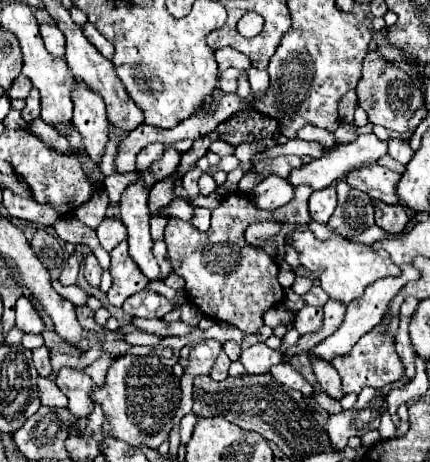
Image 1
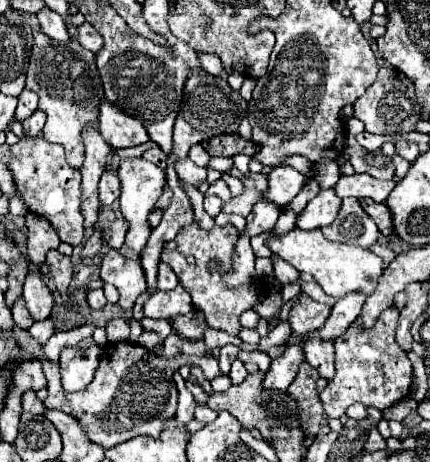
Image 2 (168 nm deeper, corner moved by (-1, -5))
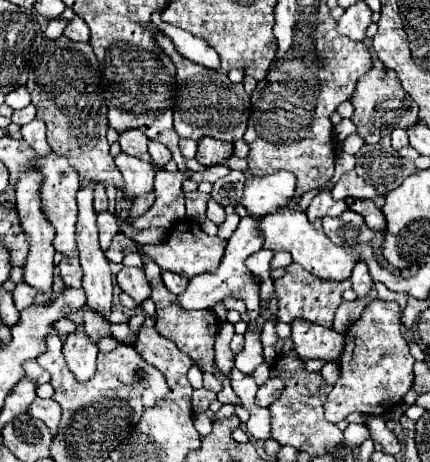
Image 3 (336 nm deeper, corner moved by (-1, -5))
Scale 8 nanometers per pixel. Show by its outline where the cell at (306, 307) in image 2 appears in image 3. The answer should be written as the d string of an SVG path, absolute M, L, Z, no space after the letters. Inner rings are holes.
M289 265L285 275L275 279L275 291L279 295L279 313L277 313L277 319L279 321L285 321L285 323L291 323L295 319L307 319L315 325L321 325L321 327L331 327L333 323L333 317L335 317L335 311L337 307L341 305L341 293L345 289L351 287L351 281L345 279L345 281L323 281L323 279L317 279L315 275L307 273L305 269L301 269L299 265Z

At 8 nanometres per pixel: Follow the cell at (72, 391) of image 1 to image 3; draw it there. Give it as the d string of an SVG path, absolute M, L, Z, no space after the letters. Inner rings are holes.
M77 329L75 333L67 335L63 343L63 355L69 371L75 375L77 381L89 381L93 377L97 345L91 343L83 329Z

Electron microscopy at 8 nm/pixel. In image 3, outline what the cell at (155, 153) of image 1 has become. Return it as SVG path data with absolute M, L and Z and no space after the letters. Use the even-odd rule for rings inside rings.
M149 141L149 155L157 169L163 169L163 165L167 165L167 161L171 161L169 149L159 141Z

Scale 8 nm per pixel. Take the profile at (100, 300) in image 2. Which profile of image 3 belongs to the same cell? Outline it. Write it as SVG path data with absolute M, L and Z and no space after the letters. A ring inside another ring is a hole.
M89 305L83 307L83 321L85 321L85 333L91 335L93 341L111 335L111 321L107 321L99 311L91 309Z

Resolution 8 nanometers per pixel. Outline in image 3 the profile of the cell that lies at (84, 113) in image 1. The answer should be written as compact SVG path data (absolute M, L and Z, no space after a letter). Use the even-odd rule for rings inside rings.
M89 181L87 187L81 187L81 191L77 193L77 205L79 205L79 217L77 217L77 247L79 247L79 261L83 267L83 289L87 293L87 305L99 313L103 313L105 317L109 317L111 313L111 297L113 297L113 275L109 269L109 263L99 247L97 241L97 213L93 209L93 189L95 189L97 181Z

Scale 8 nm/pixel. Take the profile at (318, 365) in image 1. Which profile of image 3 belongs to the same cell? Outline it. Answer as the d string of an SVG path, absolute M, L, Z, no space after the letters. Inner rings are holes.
M295 319L291 323L291 329L293 329L291 339L301 361L307 361L307 359L321 359L325 363L339 361L345 345L341 333L319 327L303 319Z

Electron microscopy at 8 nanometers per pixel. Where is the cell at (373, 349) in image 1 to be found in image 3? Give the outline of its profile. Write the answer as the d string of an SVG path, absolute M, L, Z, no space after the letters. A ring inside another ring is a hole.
M371 299L361 317L345 333L345 349L339 359L341 377L325 401L325 419L343 421L349 413L389 413L413 385L413 363L407 341L399 331L399 305Z

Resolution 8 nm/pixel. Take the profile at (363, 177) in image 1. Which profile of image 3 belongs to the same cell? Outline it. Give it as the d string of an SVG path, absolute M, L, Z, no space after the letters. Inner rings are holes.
M349 171L345 173L337 185L333 187L333 197L335 199L347 199L347 197L355 197L355 199L377 199L381 197L379 191L369 185L365 179L361 179L355 171Z

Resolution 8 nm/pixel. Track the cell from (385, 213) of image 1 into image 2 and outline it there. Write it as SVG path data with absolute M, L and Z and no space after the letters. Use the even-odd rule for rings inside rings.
M361 199L359 201L361 207L365 209L365 213L377 223L379 231L383 235L391 235L393 233L393 225L391 225L391 211L387 209L387 205L379 205L375 201L367 201L367 199Z

